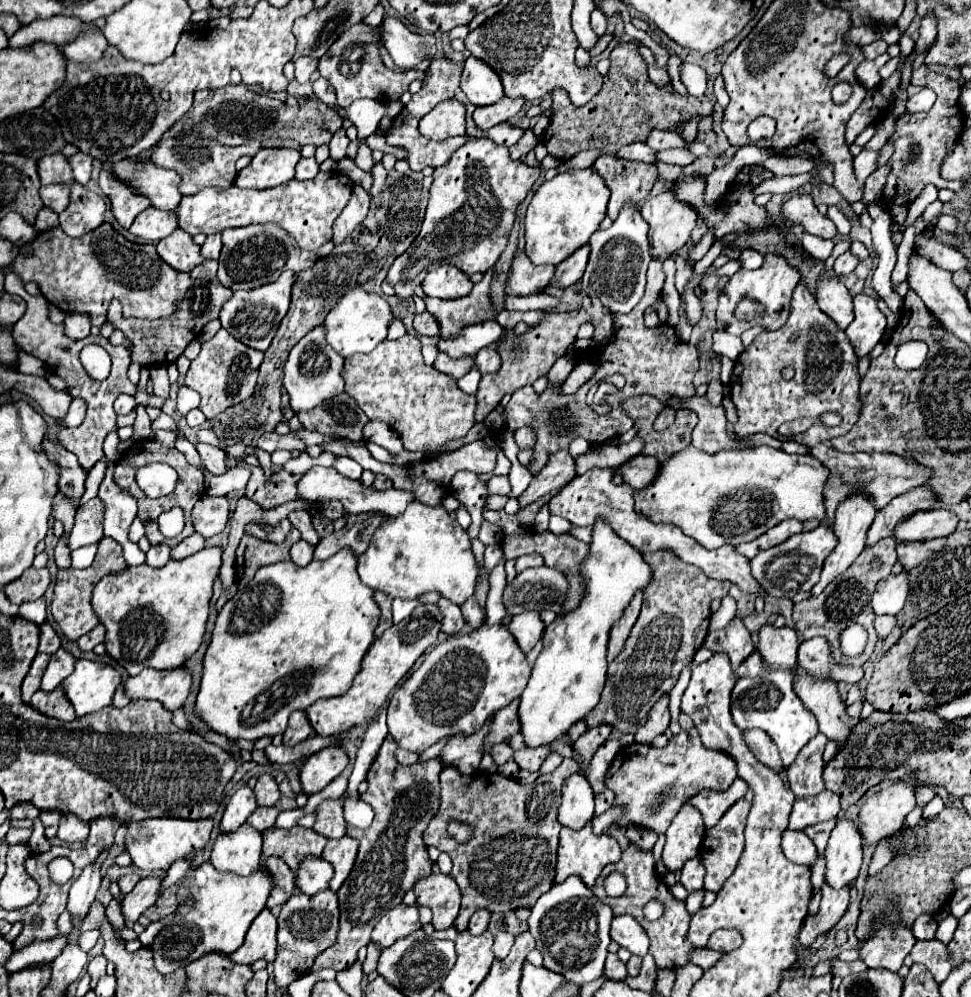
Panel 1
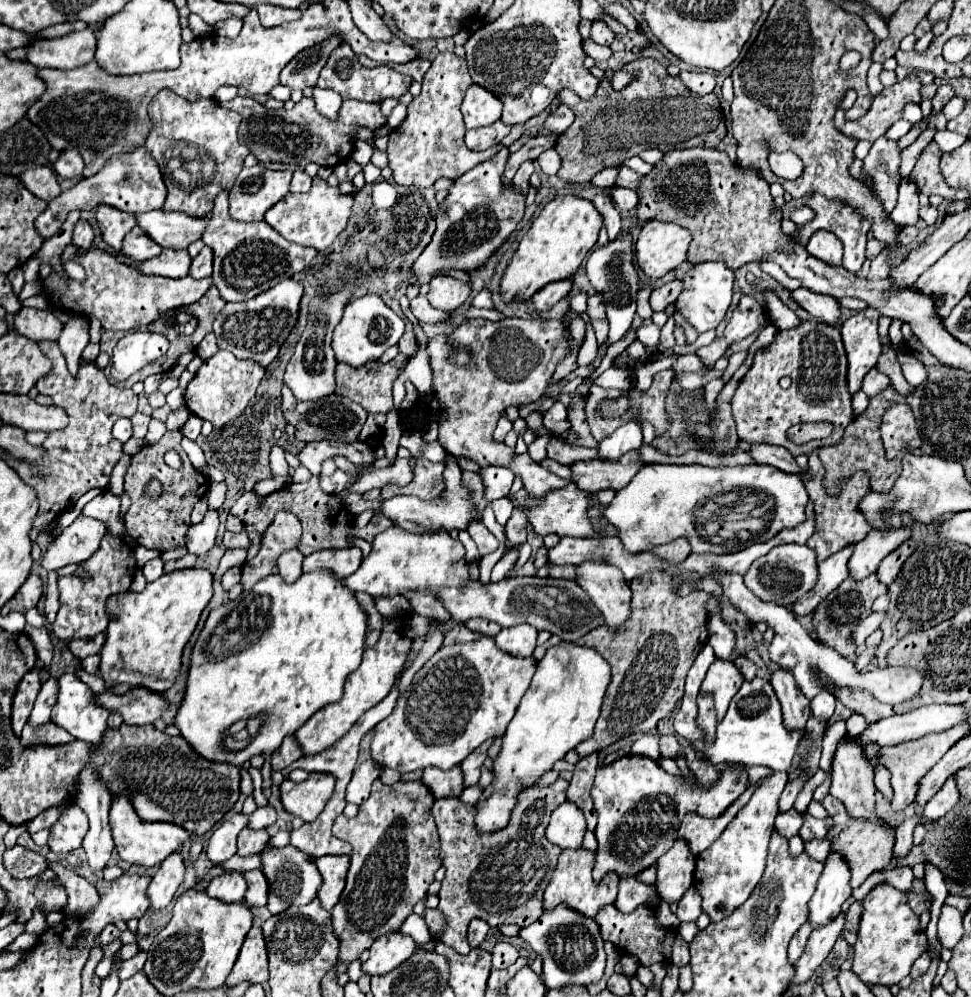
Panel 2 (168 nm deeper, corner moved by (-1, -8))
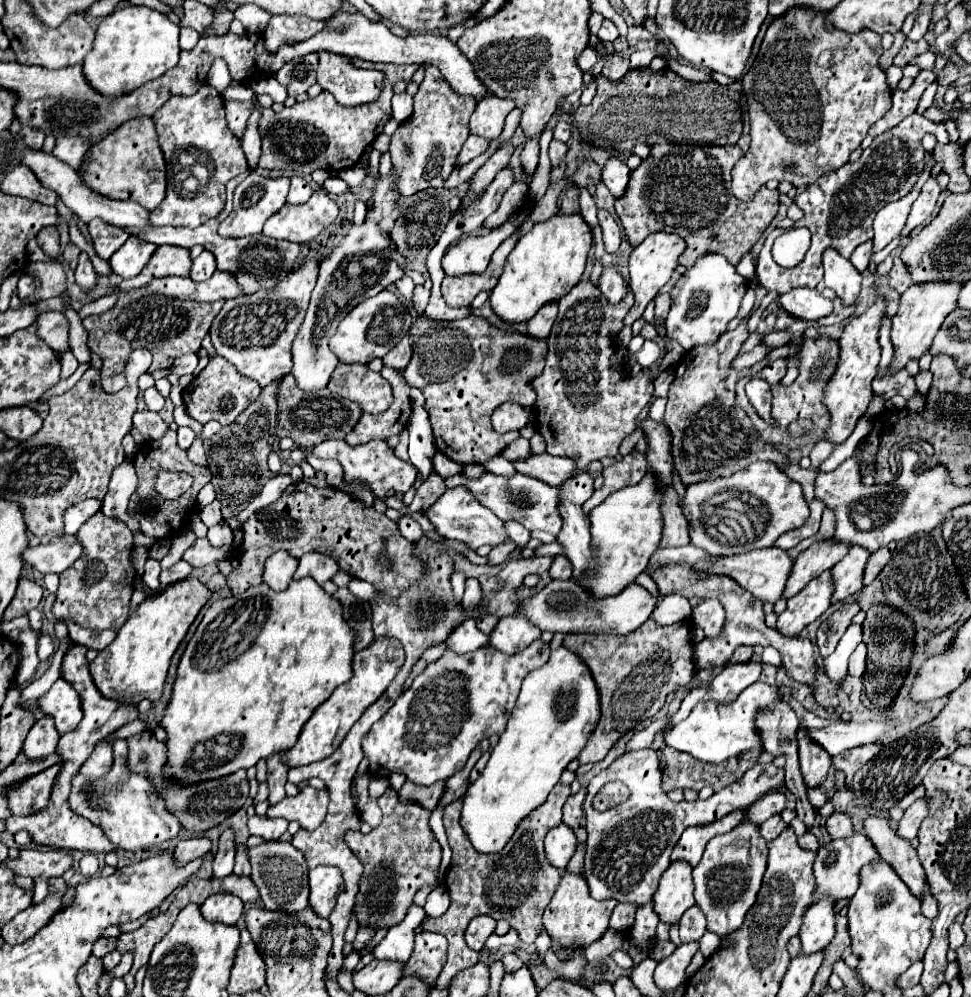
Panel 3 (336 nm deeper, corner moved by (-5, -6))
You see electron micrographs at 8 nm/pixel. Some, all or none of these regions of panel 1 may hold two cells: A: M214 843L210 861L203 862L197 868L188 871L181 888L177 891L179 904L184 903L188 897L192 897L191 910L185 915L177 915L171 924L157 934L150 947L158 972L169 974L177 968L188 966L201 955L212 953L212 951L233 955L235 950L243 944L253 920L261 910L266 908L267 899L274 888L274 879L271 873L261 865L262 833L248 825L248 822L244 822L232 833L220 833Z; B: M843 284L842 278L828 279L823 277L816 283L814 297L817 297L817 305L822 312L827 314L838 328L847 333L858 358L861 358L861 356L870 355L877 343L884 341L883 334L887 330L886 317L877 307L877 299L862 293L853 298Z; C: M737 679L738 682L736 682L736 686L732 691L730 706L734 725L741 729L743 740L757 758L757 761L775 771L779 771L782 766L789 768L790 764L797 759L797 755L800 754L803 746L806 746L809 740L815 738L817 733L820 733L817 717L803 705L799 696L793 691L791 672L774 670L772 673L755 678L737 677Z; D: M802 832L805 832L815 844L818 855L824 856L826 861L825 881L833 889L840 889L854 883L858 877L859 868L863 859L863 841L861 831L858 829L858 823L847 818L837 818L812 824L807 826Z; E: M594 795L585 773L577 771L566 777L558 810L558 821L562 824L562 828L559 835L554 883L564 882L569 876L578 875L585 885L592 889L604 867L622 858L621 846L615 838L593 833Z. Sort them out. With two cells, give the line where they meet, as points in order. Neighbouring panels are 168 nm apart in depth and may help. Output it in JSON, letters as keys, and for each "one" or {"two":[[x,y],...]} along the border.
{"A":{"two":[[210,860],[221,872],[234,872],[241,876],[251,873],[260,865]]},"B":{"two":[[854,298],[852,301],[853,319],[844,331]]},"C":{"two":[[741,730],[745,728],[760,728],[763,730],[776,746],[782,765]]},"D":{"two":[[836,819],[826,841],[824,855]]},"E":{"two":[[591,821],[587,821],[576,829],[565,825],[562,826]]}}

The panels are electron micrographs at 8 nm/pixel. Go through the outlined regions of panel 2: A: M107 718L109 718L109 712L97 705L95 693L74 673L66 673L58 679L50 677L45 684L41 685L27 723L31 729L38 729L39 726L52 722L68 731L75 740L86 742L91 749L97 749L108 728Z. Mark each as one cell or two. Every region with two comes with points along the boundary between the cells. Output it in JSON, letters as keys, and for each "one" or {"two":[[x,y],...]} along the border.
{"A":{"two":[[57,679],[57,695],[50,712],[51,721]]}}

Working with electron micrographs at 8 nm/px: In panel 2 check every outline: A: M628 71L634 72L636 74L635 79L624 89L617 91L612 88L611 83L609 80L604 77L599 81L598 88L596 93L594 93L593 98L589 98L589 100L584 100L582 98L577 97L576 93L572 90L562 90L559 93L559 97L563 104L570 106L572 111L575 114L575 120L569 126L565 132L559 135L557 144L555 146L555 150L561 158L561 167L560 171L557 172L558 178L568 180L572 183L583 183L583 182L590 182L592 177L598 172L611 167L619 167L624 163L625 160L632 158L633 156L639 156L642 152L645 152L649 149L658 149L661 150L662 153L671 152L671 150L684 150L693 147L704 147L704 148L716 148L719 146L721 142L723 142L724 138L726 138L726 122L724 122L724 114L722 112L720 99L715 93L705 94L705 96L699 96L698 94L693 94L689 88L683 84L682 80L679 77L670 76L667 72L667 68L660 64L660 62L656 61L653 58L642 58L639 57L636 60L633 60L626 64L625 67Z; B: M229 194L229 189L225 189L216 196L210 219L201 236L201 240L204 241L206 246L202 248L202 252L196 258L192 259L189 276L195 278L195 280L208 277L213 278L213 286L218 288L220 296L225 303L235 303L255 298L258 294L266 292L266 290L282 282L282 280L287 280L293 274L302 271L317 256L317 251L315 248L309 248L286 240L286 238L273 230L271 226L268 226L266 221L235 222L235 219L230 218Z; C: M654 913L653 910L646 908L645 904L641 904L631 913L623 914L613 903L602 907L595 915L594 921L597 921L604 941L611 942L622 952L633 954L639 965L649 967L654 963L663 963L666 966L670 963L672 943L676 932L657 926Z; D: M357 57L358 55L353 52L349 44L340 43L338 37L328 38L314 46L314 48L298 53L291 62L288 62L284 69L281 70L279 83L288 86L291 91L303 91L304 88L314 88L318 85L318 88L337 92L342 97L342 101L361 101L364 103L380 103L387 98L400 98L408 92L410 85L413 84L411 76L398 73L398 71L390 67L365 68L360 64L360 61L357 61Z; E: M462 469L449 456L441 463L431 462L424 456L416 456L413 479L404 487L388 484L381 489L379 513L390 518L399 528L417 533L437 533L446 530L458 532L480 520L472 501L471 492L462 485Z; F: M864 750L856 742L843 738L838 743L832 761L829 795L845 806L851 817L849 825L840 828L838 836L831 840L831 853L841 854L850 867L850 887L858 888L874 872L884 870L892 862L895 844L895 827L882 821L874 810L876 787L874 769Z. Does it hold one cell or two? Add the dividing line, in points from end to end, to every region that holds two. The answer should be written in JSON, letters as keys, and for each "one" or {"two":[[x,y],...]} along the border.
{"A":"one","B":{"two":[[206,246],[212,252],[211,276]]},"C":"one","D":{"two":[[341,43],[327,57],[318,74],[317,84]]},"E":{"two":[[443,462],[443,489],[433,500],[423,500],[412,494],[399,494],[381,502]]},"F":{"two":[[852,820],[855,818],[870,821],[881,820]]}}

